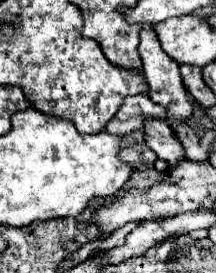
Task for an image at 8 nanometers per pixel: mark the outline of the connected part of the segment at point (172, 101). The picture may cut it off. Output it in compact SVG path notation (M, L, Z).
M144 25L142 33L140 33L140 57L144 63L144 75L148 79L148 97L156 103L162 105L166 109L166 119L170 121L182 121L188 123L188 119L192 117L192 99L188 97L184 83L180 79L180 71L178 71L178 63L172 61L160 47L156 33L152 31L152 25Z

